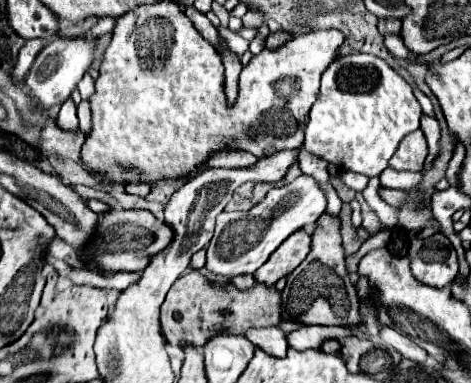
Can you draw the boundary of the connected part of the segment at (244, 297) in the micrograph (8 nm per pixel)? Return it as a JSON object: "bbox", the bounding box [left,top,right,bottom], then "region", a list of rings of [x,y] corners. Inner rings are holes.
{"bbox":[160,271,282,347],"region":[[[188,271],[182,277],[178,277],[178,281],[170,287],[170,293],[166,295],[164,303],[162,303],[162,311],[160,311],[160,323],[162,323],[162,335],[168,339],[168,343],[172,345],[196,345],[202,347],[214,333],[220,331],[230,331],[230,333],[244,333],[250,327],[272,327],[278,325],[282,321],[282,297],[280,291],[276,287],[268,287],[262,283],[254,283],[254,287],[250,289],[238,289],[232,283],[220,285],[214,283],[210,279],[206,279],[200,271]]]}

